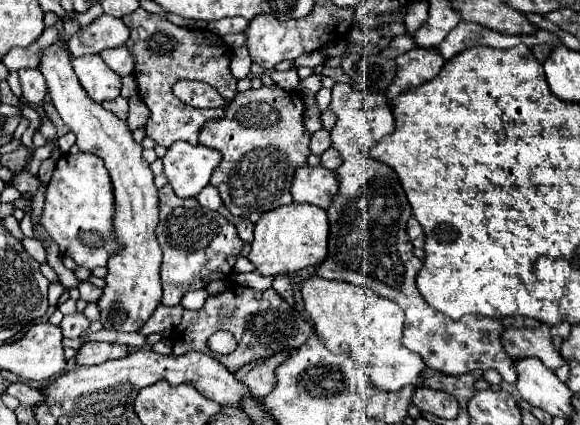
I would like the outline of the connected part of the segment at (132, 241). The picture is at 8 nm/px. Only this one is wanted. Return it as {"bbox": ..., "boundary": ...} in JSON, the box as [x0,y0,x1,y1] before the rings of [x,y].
{"bbox":[38,41,162,331],"boundary":[[[56,41],[56,45],[48,45],[48,49],[44,49],[38,67],[46,79],[54,107],[58,109],[68,129],[76,135],[78,149],[104,159],[114,187],[112,233],[120,249],[112,253],[106,265],[106,287],[98,301],[102,315],[100,321],[106,329],[112,327],[116,331],[138,331],[150,319],[162,299],[162,251],[154,235],[158,225],[158,191],[152,181],[154,175],[150,165],[142,159],[142,145],[132,139],[132,131],[128,129],[126,121],[114,117],[114,113],[104,111],[102,105],[94,103],[86,95],[72,69],[72,55],[66,51],[62,41]]]}

